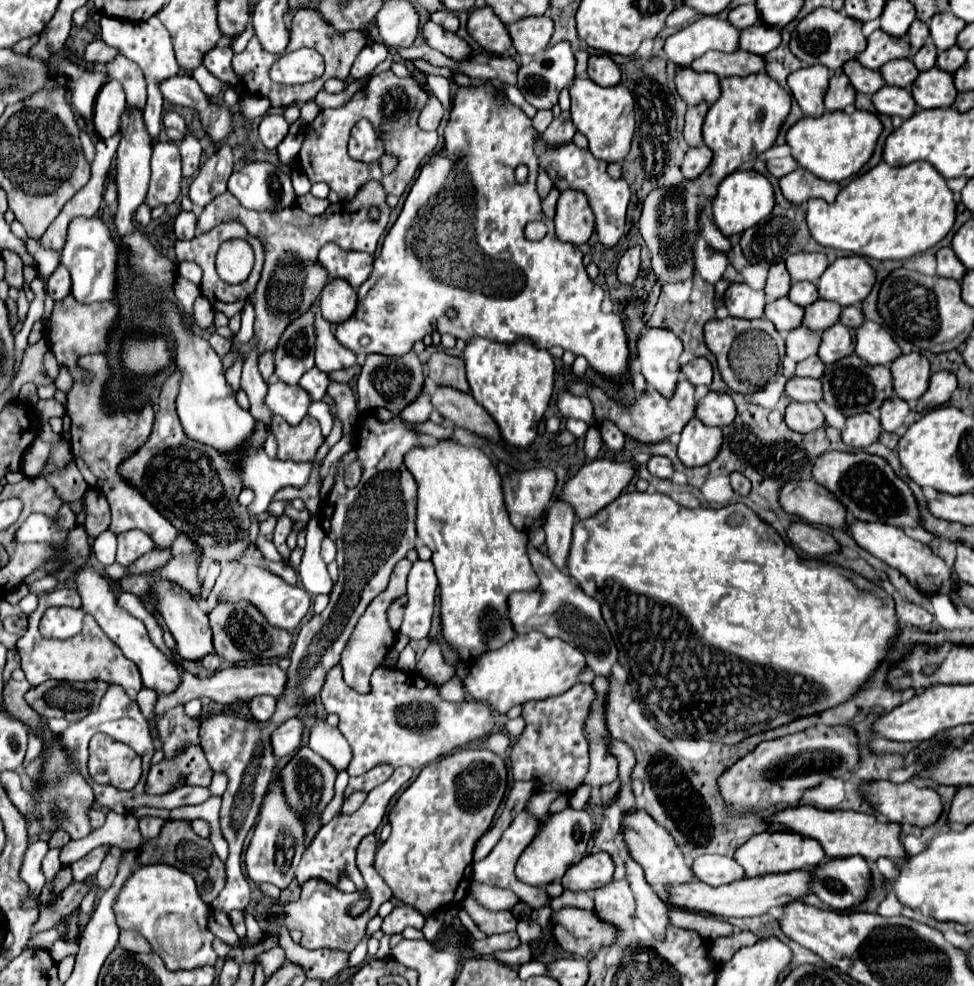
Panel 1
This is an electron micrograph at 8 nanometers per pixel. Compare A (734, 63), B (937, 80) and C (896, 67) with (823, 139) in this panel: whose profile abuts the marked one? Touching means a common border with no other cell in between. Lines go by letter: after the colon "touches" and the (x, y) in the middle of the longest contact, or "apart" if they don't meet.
A: apart
B: apart
C: apart

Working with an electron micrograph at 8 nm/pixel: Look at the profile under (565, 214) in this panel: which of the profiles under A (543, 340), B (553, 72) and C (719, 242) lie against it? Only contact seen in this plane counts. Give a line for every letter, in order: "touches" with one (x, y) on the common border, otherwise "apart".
A: touches (560, 239)
B: apart
C: apart

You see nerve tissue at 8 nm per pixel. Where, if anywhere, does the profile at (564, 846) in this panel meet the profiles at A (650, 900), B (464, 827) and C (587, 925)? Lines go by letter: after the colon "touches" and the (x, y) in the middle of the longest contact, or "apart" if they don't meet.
A: apart
B: apart
C: apart

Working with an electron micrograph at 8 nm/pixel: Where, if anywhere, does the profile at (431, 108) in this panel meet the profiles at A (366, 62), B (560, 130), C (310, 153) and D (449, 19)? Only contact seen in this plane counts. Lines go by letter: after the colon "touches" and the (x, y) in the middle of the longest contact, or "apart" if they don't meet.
A: apart
B: apart
C: touches (420, 112)
D: apart

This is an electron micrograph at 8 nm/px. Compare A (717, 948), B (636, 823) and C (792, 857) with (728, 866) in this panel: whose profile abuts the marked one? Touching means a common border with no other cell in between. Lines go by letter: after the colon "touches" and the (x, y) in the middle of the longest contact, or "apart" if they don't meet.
A: apart
B: touches (692, 871)
C: touches (740, 865)

